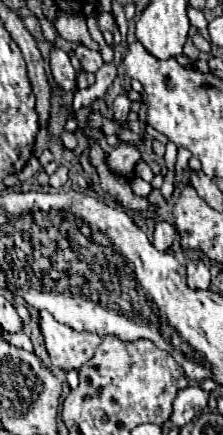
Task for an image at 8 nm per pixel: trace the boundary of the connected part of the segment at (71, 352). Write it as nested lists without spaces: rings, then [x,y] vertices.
[[[40,310],[40,332],[44,336],[52,364],[66,372],[78,370],[82,364],[86,364],[102,342],[100,334],[86,330],[78,332],[66,324],[56,322],[46,310]]]

